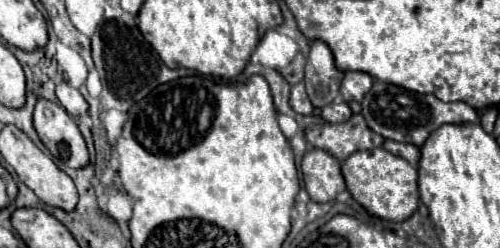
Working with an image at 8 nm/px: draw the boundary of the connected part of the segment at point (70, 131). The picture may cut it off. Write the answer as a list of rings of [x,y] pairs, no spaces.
[[[40,98],[34,106],[34,128],[56,160],[70,168],[88,164],[86,142],[64,106]]]

